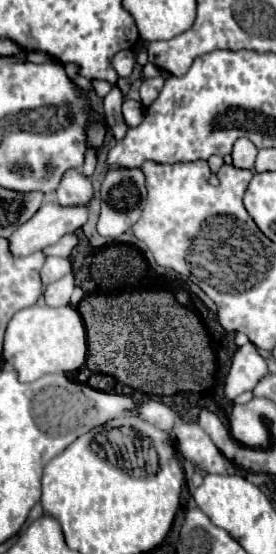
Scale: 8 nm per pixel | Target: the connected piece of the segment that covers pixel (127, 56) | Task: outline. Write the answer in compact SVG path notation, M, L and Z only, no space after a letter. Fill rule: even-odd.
M121 50L121 52L117 52L113 58L111 58L111 66L113 66L113 70L119 74L119 76L123 76L123 78L127 78L129 74L131 74L131 70L133 70L133 52L131 50Z

